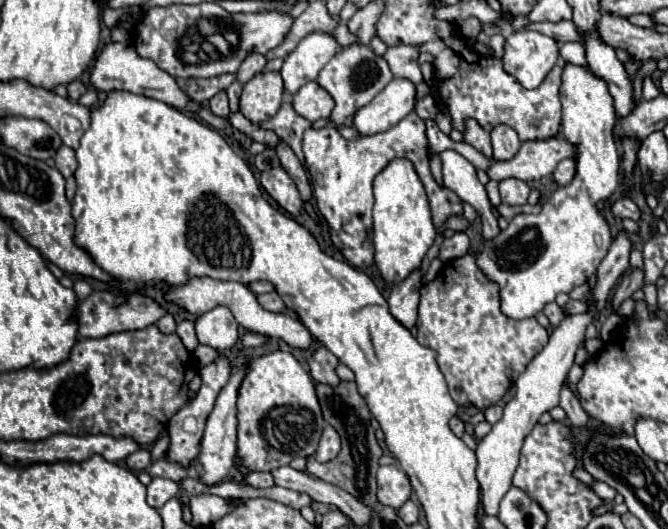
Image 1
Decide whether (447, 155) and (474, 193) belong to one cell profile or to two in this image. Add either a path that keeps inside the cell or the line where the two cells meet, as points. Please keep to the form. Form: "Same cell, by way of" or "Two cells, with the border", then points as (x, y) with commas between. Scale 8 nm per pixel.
Same cell, by way of (462, 174)

